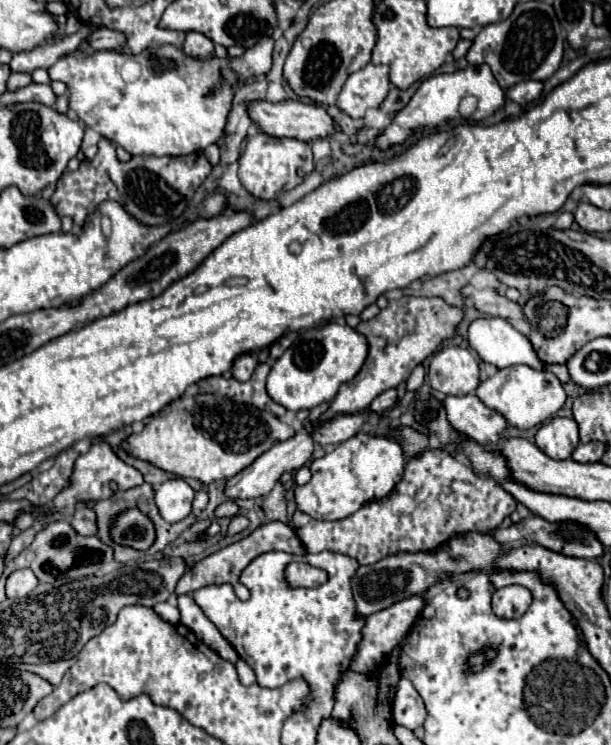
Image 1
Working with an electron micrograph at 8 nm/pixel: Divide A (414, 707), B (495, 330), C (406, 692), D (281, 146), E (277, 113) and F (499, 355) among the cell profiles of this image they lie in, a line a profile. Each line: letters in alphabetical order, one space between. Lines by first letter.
A C
B F
D
E

